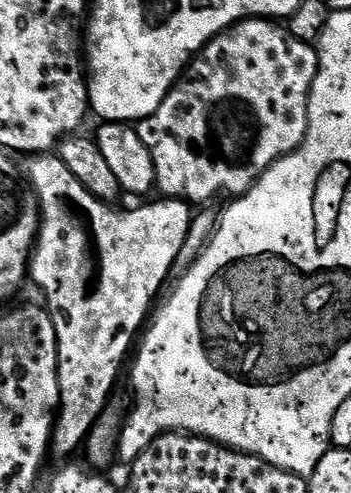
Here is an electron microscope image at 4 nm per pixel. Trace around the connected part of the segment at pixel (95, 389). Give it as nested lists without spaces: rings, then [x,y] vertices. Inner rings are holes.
[[[35,155],[28,161],[31,162],[27,169],[25,165],[25,177],[39,199],[41,214],[39,236],[35,239],[29,262],[29,277],[43,292],[42,300],[57,331],[59,352],[59,411],[51,431],[50,452],[71,459],[78,449],[80,452],[84,448],[93,423],[97,423],[108,401],[112,400],[114,393],[111,392],[115,389],[119,368],[123,360],[124,365],[128,360],[156,304],[155,296],[162,291],[167,276],[172,276],[177,255],[181,255],[181,247],[185,247],[193,209],[183,199],[158,199],[152,205],[143,205],[126,213],[93,196],[58,155]]]

